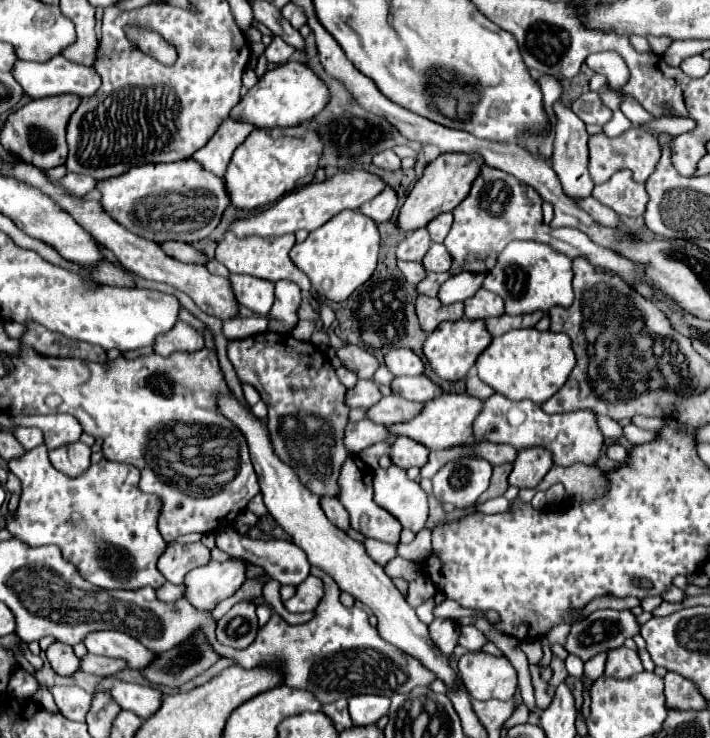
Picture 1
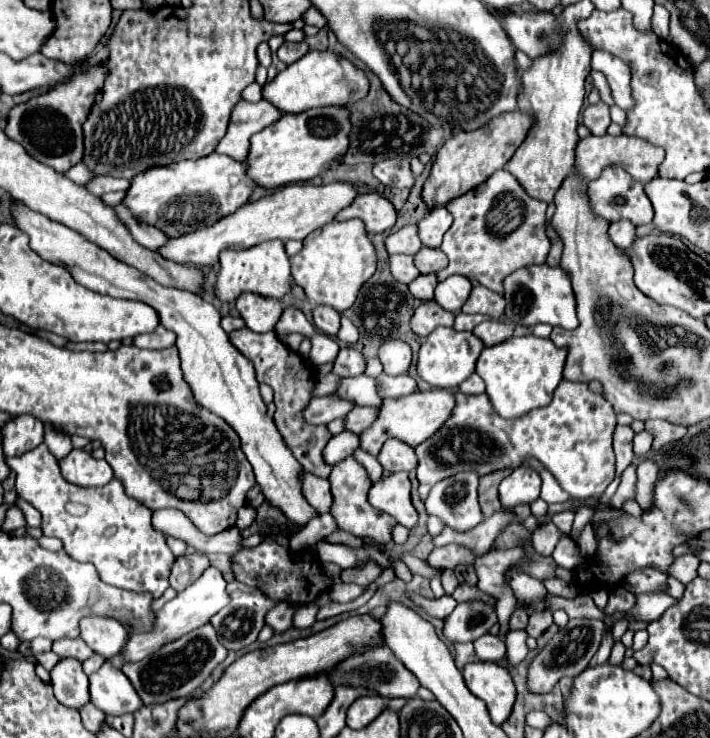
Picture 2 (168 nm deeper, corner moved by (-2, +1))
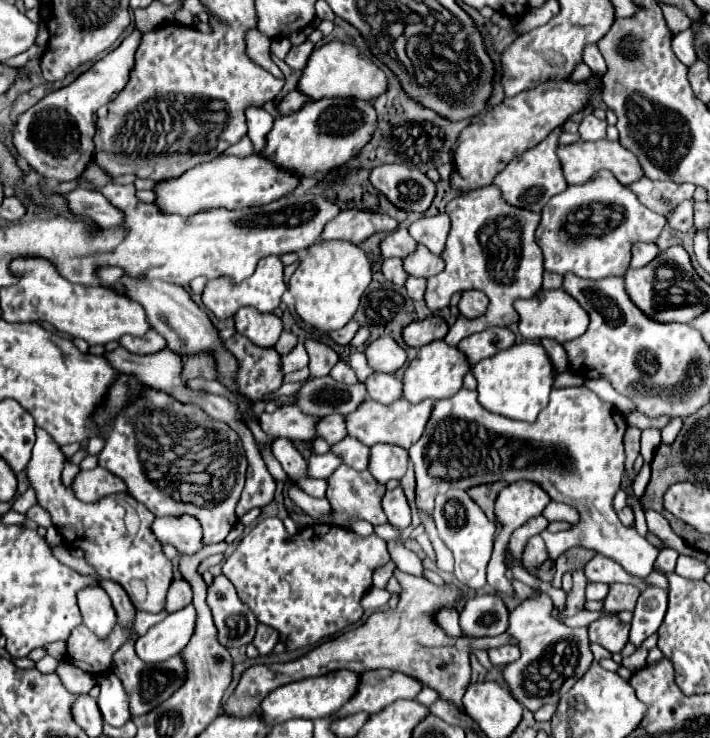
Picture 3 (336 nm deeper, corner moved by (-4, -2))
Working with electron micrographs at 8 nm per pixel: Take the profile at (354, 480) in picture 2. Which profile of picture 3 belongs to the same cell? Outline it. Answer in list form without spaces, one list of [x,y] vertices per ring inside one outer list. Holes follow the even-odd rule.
[[[341,464],[329,478],[327,478],[327,498],[331,502],[333,508],[333,524],[347,528],[347,522],[353,518],[361,518],[371,522],[373,526],[377,524],[385,524],[387,518],[383,514],[381,508],[381,498],[385,496],[385,486],[379,484],[367,470],[365,472],[357,472],[345,464]]]

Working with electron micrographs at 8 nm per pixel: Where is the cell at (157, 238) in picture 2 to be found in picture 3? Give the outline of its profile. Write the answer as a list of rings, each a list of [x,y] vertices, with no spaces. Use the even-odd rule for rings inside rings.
[[[75,188],[75,190],[67,192],[67,194],[63,194],[63,198],[67,202],[67,208],[75,216],[89,218],[101,228],[117,226],[123,220],[123,212],[113,208],[113,204],[109,204],[109,200],[103,194],[99,194],[99,192]]]

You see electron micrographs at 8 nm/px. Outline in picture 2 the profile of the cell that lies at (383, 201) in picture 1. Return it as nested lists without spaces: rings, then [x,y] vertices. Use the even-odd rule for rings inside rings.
[[[373,191],[373,193],[357,195],[357,199],[347,209],[343,209],[335,219],[345,221],[345,219],[353,219],[353,217],[363,219],[369,233],[381,233],[395,225],[397,209],[393,207],[393,203],[387,197]]]

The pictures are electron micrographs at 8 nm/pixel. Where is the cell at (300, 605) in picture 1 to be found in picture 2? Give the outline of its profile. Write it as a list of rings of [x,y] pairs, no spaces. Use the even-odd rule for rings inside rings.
[[[281,603],[281,605],[273,607],[273,609],[267,613],[265,623],[271,625],[275,631],[285,631],[285,629],[289,629],[289,627],[293,625],[293,615],[295,615],[297,609],[299,609],[299,607],[295,607],[295,605],[285,605],[285,603]]]

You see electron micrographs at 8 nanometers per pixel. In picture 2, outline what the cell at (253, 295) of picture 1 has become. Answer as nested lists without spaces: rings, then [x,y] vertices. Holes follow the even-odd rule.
[[[241,293],[241,297],[237,297],[237,311],[251,331],[267,333],[273,331],[283,305],[281,301],[265,301],[263,297],[253,297],[253,293]]]

